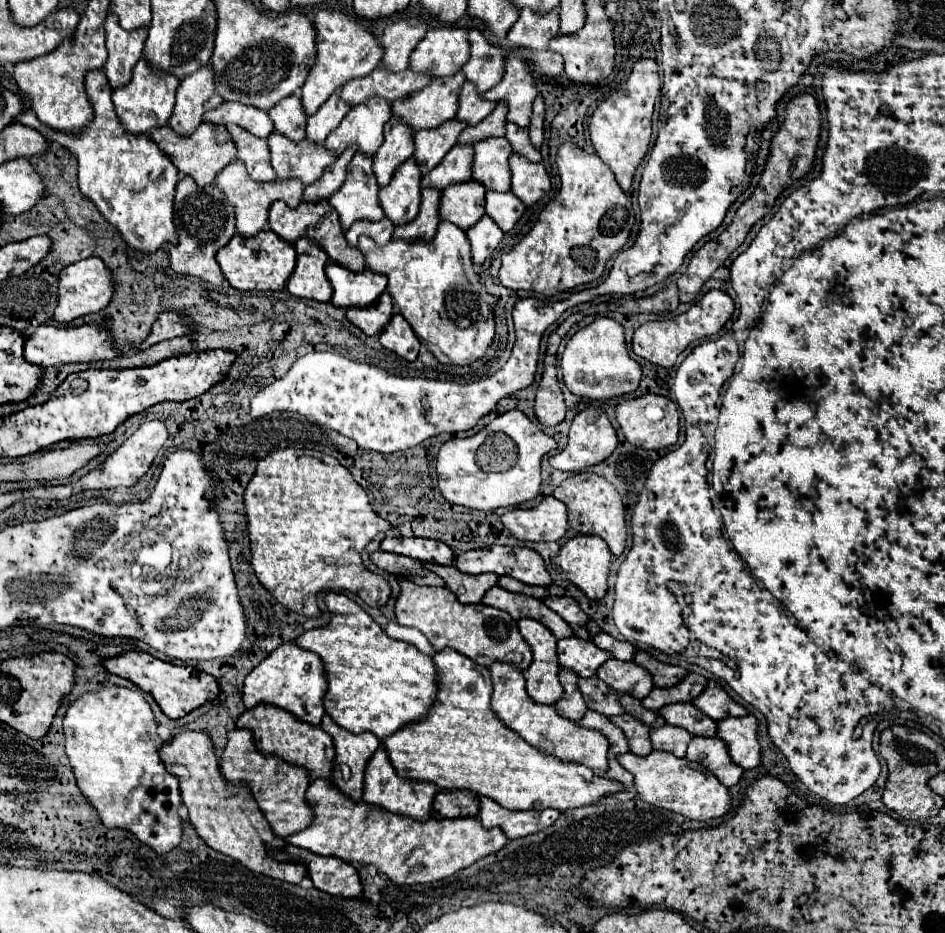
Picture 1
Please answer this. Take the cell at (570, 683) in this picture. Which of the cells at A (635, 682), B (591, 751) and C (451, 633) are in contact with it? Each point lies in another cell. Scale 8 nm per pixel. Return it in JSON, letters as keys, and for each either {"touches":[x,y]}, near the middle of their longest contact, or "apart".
{"A":"apart","B":{"touches":[564,716]},"C":"apart"}

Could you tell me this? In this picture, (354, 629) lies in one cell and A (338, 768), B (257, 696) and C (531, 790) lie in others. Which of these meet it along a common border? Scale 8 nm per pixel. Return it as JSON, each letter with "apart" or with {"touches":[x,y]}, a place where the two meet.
{"A":{"touches":[349,730]},"B":{"touches":[323,666]},"C":{"touches":[429,709]}}

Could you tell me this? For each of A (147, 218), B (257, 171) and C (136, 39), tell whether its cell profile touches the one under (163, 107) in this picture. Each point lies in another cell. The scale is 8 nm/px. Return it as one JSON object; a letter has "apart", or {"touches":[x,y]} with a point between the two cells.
{"A":{"touches":[121,122]},"B":"apart","C":{"touches":[131,75]}}

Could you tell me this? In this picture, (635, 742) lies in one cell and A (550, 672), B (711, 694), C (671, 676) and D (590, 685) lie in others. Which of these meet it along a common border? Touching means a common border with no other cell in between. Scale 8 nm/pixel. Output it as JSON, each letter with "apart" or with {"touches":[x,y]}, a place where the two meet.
{"A":"apart","B":"apart","C":"apart","D":{"touches":[616,715]}}

